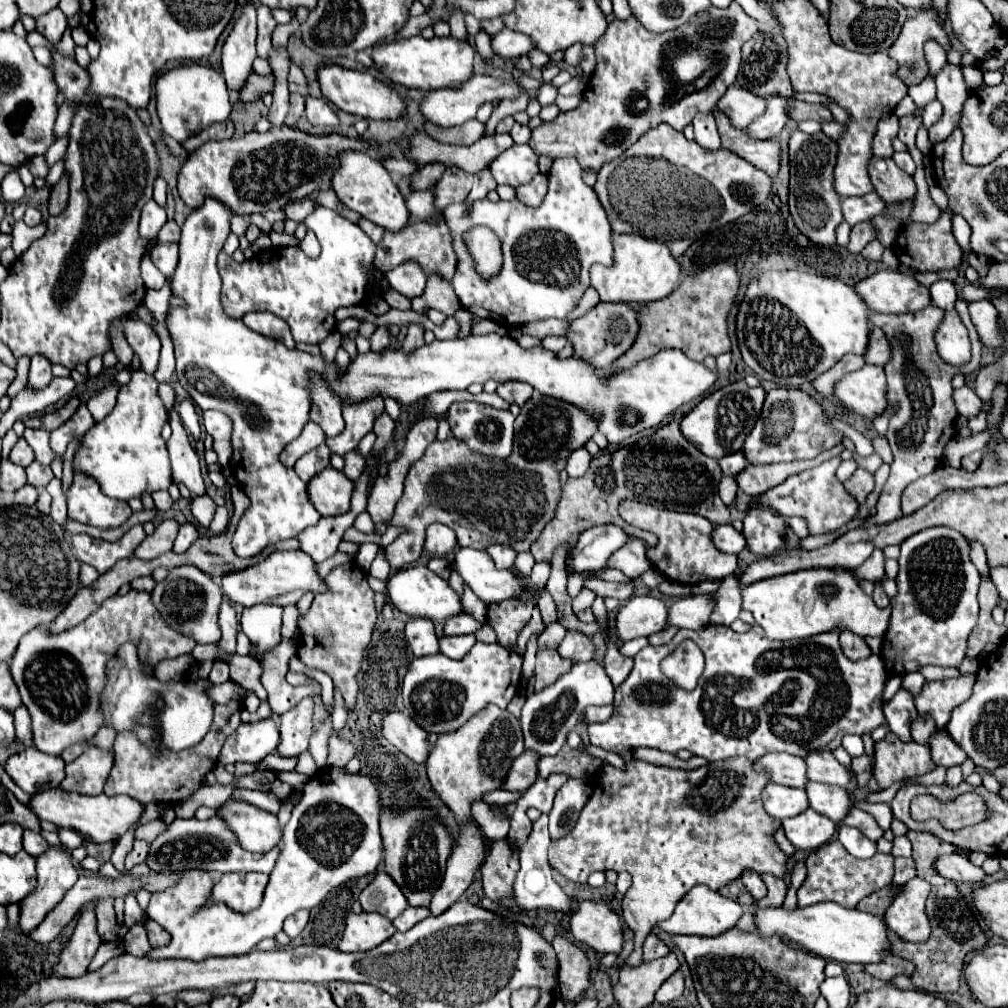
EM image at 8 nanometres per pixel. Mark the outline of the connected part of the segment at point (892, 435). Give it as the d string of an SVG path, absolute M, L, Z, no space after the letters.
M957 300L955 311L961 317L963 325L969 331L971 341L971 361L967 365L947 365L937 349L935 349L935 329L939 329L945 313L939 307L929 305L923 311L907 313L907 315L883 315L883 313L871 313L873 325L881 327L887 335L887 339L893 345L893 359L885 365L887 383L889 383L889 401L891 405L897 405L897 415L889 419L887 439L893 449L893 463L889 479L883 487L883 493L877 503L877 515L869 517L869 523L863 523L863 527L869 525L881 525L895 521L903 517L901 513L901 493L903 489L913 483L919 477L929 475L943 457L943 449L949 443L949 439L955 435L955 419L957 409L953 403L953 387L951 379L955 373L969 373L979 367L979 357L982 354L983 344L980 342L975 325L969 317L968 303L965 300Z

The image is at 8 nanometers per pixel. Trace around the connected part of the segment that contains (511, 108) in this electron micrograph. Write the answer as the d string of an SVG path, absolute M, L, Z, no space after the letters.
M519 95L519 99L515 99L515 101L501 101L501 103L493 109L491 119L487 121L485 135L493 135L497 123L499 123L503 117L507 117L507 115L515 115L517 111L525 111L527 103L529 103L529 101L527 101L527 97L523 97L523 95Z

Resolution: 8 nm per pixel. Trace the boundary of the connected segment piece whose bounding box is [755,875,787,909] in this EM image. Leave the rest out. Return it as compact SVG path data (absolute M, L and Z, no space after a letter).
M761 875L761 879L769 889L769 893L763 901L755 901L755 907L763 909L763 907L771 907L771 905L781 905L787 895L787 883L779 877L775 879L775 875Z

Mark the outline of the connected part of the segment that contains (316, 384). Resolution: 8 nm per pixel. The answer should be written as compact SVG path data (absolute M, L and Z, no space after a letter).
M313 375L311 377L311 399L313 399L313 407L311 407L311 421L319 423L321 429L325 431L327 437L337 437L343 431L343 417L341 417L341 401L331 393L331 389L327 387L327 383Z

